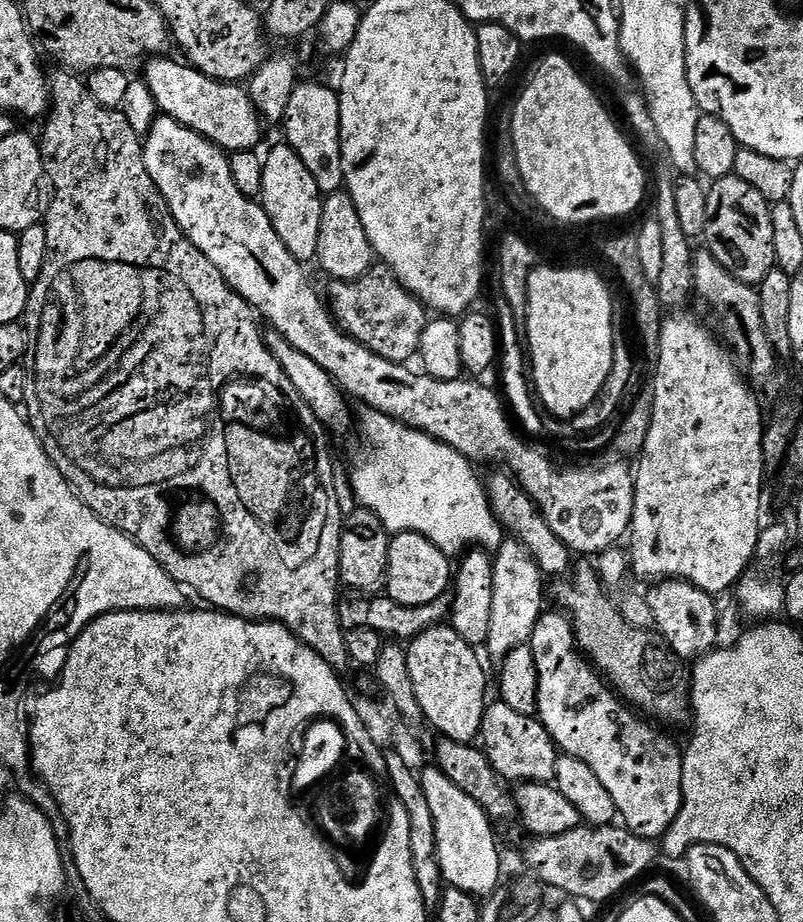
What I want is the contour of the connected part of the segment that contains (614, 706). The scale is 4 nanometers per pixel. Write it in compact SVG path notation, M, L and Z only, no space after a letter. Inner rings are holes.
M555 610L556 612L545 611L540 617L540 620L533 628L531 636L530 647L534 658L536 659L536 669L538 670L538 702L536 703L538 709L539 723L544 725L545 733L552 736L551 743L561 748L560 752L570 755L575 759L580 759L590 766L594 774L597 775L598 781L602 786L609 791L610 798L613 799L614 806L618 813L619 819L623 821L629 832L635 832L636 835L644 837L645 840L653 842L659 841L661 838L667 836L669 828L672 827L673 822L678 818L680 808L684 805L684 791L682 790L682 774L684 773L684 752L679 748L664 731L661 730L655 723L649 722L643 715L637 714L609 685L606 683L605 677L586 659L583 652L580 651L576 642L576 633L572 629L571 619L563 611Z

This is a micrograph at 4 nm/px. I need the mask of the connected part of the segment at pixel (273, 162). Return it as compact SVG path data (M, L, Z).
M287 143L280 145L264 160L264 169L260 172L259 203L270 218L278 238L290 250L295 260L307 262L317 259L318 238L322 230L322 210L325 197L319 190L314 174L306 168L294 149Z

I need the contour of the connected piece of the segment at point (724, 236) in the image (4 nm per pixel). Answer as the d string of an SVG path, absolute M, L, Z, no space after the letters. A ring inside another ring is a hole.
M734 174L722 176L707 193L708 225L706 231L707 251L736 280L759 286L777 267L775 232L772 221L773 205L754 186L742 182Z

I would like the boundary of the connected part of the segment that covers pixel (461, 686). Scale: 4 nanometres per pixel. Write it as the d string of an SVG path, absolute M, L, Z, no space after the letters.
M439 624L432 628L428 628L422 633L422 635L416 636L416 639L409 643L409 646L406 650L408 668L410 676L412 678L415 694L417 696L417 701L419 702L424 712L427 723L430 726L432 724L436 729L438 729L440 736L448 736L452 740L457 740L458 742L462 742L463 744L472 744L473 741L475 741L477 737L481 735L484 709L486 707L486 699L484 700L484 695L486 695L488 692L488 680L486 677L484 677L484 668L482 665L480 665L480 660L478 657L476 657L476 652L477 649L473 647L473 645L468 644L466 641L464 641L453 627L444 624Z

